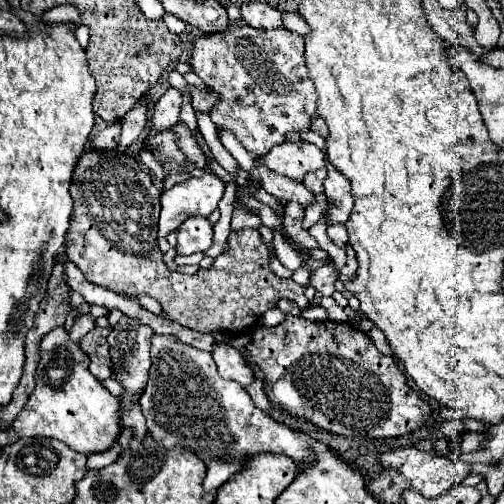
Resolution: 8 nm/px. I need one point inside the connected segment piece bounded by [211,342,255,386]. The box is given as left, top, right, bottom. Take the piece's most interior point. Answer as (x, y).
(231, 366)

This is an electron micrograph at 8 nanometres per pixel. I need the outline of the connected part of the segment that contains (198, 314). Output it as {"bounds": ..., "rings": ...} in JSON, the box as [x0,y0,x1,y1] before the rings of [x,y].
{"bounds":[65,142,309,336],"rings":[[[87,142],[85,154],[75,164],[69,192],[73,198],[65,242],[69,260],[93,284],[127,296],[147,294],[155,298],[163,308],[163,316],[181,326],[197,332],[221,330],[229,332],[229,336],[239,336],[255,328],[263,312],[281,298],[293,300],[299,308],[309,306],[303,296],[305,286],[273,274],[267,248],[257,230],[233,230],[228,238],[229,249],[219,254],[209,269],[199,269],[195,276],[171,272],[157,248],[161,192],[131,152],[99,152]]]}

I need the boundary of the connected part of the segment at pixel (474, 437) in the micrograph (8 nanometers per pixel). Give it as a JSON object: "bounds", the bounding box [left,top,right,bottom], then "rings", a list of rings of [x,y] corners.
{"bounds":[461,432,483,453],"rings":[[[476,432],[467,433],[461,445],[462,452],[470,453],[472,451],[477,450],[480,446],[482,439],[483,437],[479,433]]]}

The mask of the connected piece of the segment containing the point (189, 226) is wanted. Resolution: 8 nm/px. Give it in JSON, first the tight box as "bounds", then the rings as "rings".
{"bounds":[177,218,213,254],"rings":[[[189,218],[177,232],[177,254],[207,252],[213,244],[213,226],[207,218]]]}

